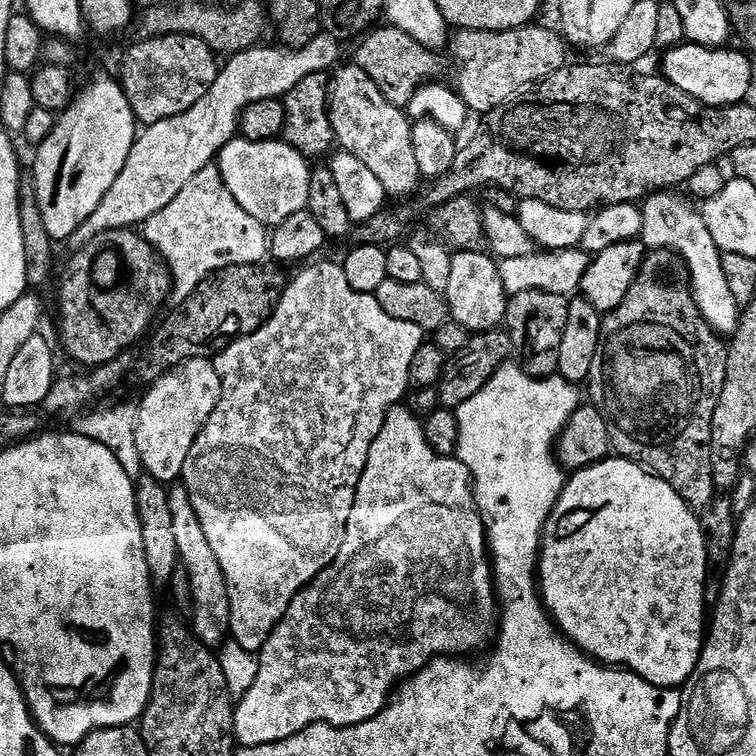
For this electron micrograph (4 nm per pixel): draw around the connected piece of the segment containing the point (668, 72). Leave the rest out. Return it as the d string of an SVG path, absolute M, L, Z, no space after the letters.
M686 42L677 48L669 49L663 56L662 74L672 85L695 100L702 101L712 108L732 107L743 103L752 86L751 57L743 51L731 48L708 48L700 44Z

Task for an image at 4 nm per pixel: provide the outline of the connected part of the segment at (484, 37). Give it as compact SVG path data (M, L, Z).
M533 22L527 28L505 32L460 30L451 37L450 51L460 63L458 91L473 113L487 114L495 108L502 108L513 98L519 97L527 89L524 88L527 84L539 85L550 74L565 67L569 49L563 35L559 31L539 28L538 25Z

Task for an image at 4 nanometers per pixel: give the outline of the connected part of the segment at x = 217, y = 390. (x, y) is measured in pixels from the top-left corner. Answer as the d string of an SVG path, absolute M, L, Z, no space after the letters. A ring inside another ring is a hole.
M188 360L176 368L167 369L157 380L151 381L144 401L139 401L138 422L136 423L136 445L143 471L155 480L160 480L166 486L172 486L183 477L186 458L190 458L190 446L198 438L200 431L206 426L210 414L220 401L222 382L212 360Z

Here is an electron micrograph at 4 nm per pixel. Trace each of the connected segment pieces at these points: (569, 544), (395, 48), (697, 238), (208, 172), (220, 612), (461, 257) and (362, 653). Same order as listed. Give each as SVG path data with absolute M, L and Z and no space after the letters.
M609 458L601 464L589 468L581 468L571 473L565 483L562 494L550 514L544 527L544 539L540 542L540 558L538 561L538 587L540 599L543 600L548 615L551 616L556 627L593 660L607 664L614 668L622 668L626 672L633 672L659 688L675 688L687 685L688 679L700 661L700 652L704 648L706 639L706 601L704 589L708 587L708 547L704 541L704 525L701 517L687 504L655 472L641 468L632 460L623 458Z
M391 26L380 27L373 27L359 41L360 49L354 56L354 62L366 70L366 74L370 74L370 79L374 81L374 86L378 86L378 90L382 90L386 102L407 109L410 98L414 98L416 91L435 77L432 75L436 72L437 57L432 50L420 45L405 31Z
M672 190L657 192L655 196L643 201L644 230L642 239L645 249L667 250L675 252L688 268L688 278L692 282L692 293L700 316L706 318L713 332L728 338L740 324L741 305L734 302L734 294L730 294L730 285L726 282L726 274L722 274L722 253L710 230L706 226L703 215L687 204L683 195Z
M217 165L204 167L186 182L170 205L152 215L142 226L142 235L165 260L172 278L169 305L176 307L216 272L234 265L265 263L270 254L267 225L246 213L225 186Z
M176 486L171 489L168 493L170 498L170 515L174 518L174 538L178 542L178 554L180 555L180 563L182 565L183 571L188 571L188 584L192 587L192 620L190 616L190 627L193 632L195 632L196 637L201 640L206 647L213 650L219 649L221 645L229 639L230 633L232 631L232 624L230 622L230 594L228 593L228 587L226 586L226 578L222 574L222 566L218 566L218 558L214 554L214 550L210 550L210 541L206 539L206 533L202 531L202 522L198 522L198 514L194 514L194 506L190 502L190 494L182 486Z
M487 251L456 252L453 255L446 299L449 317L473 334L499 328L508 319L510 297L502 286L499 263Z
M403 403L396 404L384 419L384 429L374 438L362 478L356 487L354 506L350 510L350 522L346 526L346 538L338 558L308 587L296 595L278 626L270 634L264 647L258 653L260 665L254 678L254 686L239 697L235 705L234 734L240 748L261 748L267 744L277 744L315 724L329 724L335 728L358 726L374 718L390 703L394 689L405 678L411 678L432 660L441 658L464 658L467 652L476 652L498 632L498 597L494 587L492 561L488 551L488 532L482 522L476 495L472 492L472 475L458 458L439 456L430 450L422 420L411 413Z

